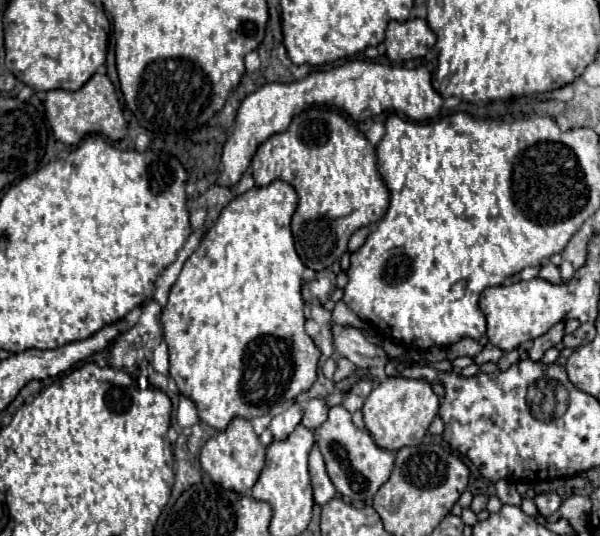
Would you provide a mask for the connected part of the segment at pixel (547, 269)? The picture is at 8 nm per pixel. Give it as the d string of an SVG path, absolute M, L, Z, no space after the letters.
M544 262L542 266L540 266L540 278L544 278L546 282L550 282L550 284L560 284L562 280L560 280L560 270L558 270L558 266L554 266L552 262Z

